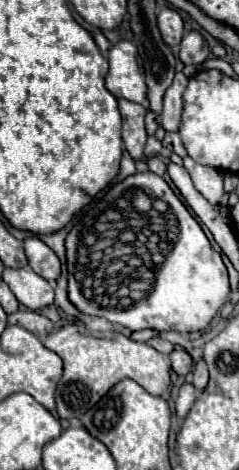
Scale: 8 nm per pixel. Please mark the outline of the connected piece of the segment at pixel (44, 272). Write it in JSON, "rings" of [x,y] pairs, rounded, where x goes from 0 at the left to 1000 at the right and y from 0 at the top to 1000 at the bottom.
{"rings":[[[109,504],[100,509],[100,534],[117,547],[117,564],[184,594],[234,598],[251,585],[251,551],[234,538],[159,504]]]}

